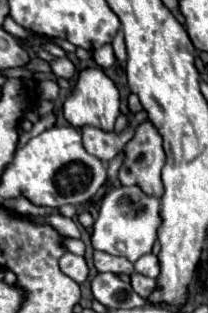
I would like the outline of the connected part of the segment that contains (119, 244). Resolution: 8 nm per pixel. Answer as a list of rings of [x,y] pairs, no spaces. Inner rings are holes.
[[[116,185],[102,199],[98,217],[92,231],[92,247],[110,255],[122,255],[128,261],[138,261],[142,255],[152,251],[152,245],[158,239],[158,227],[162,225],[160,217],[160,199],[146,195],[138,185]]]

